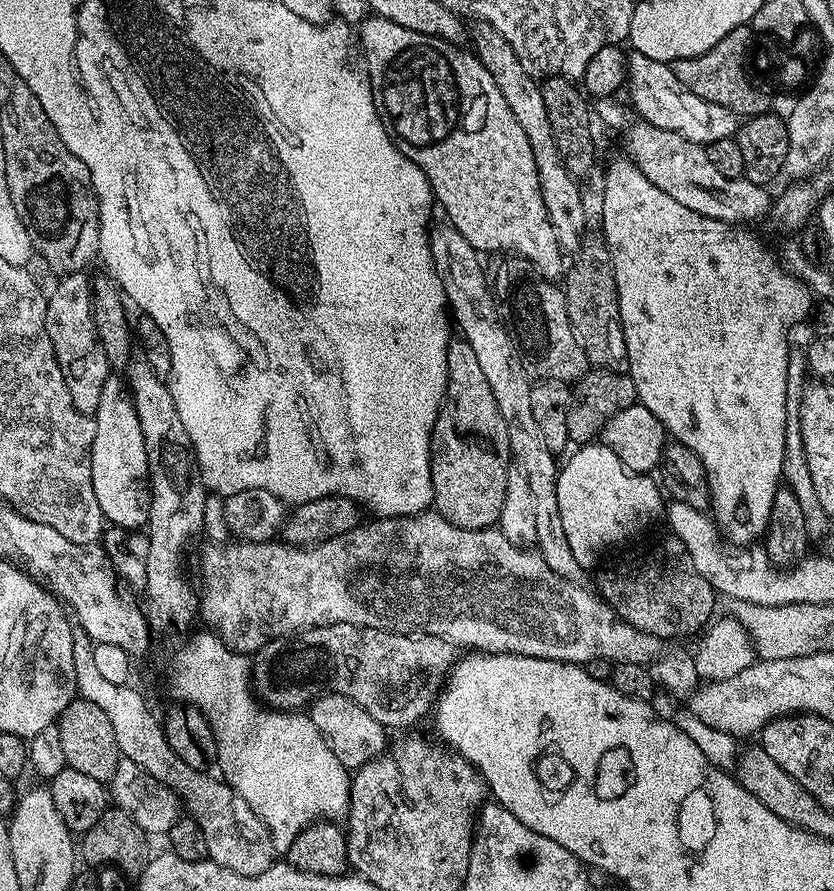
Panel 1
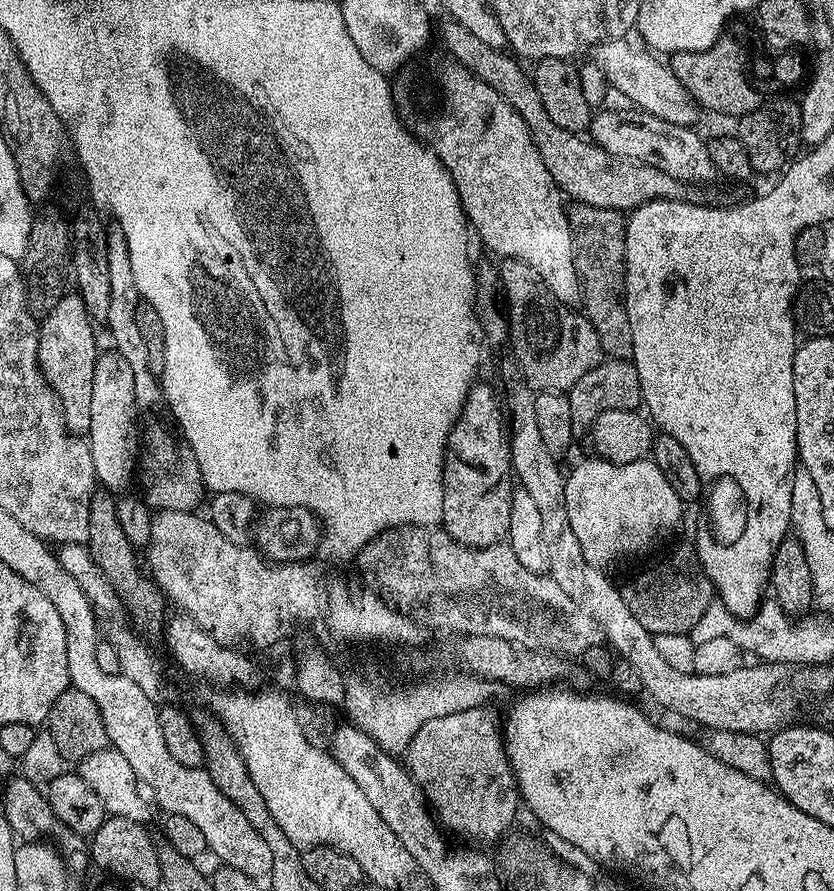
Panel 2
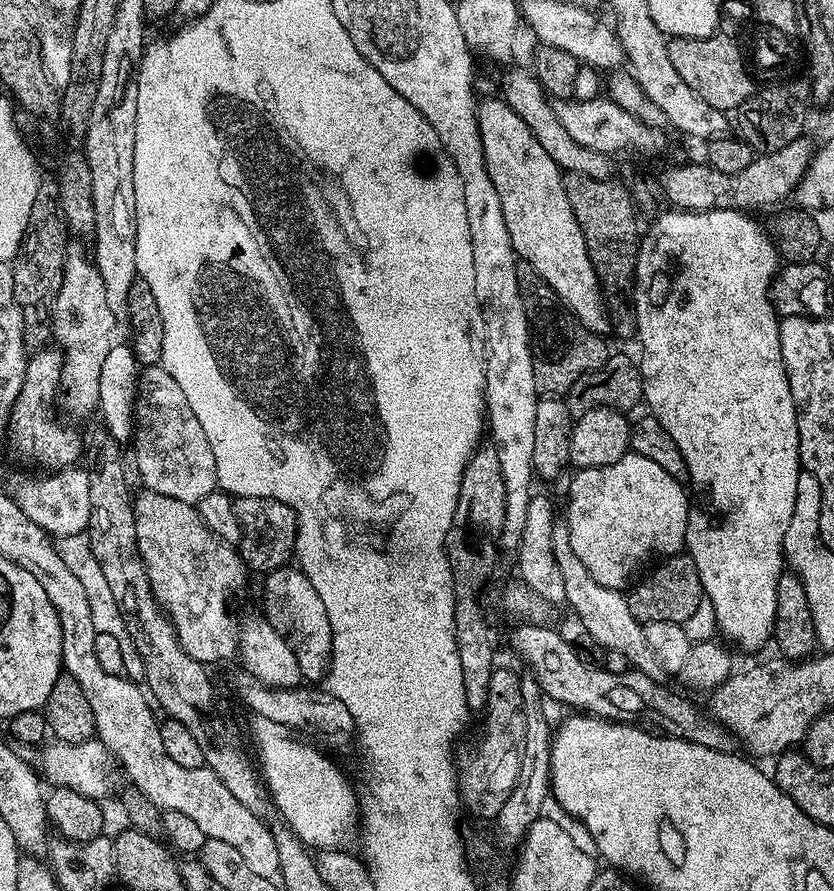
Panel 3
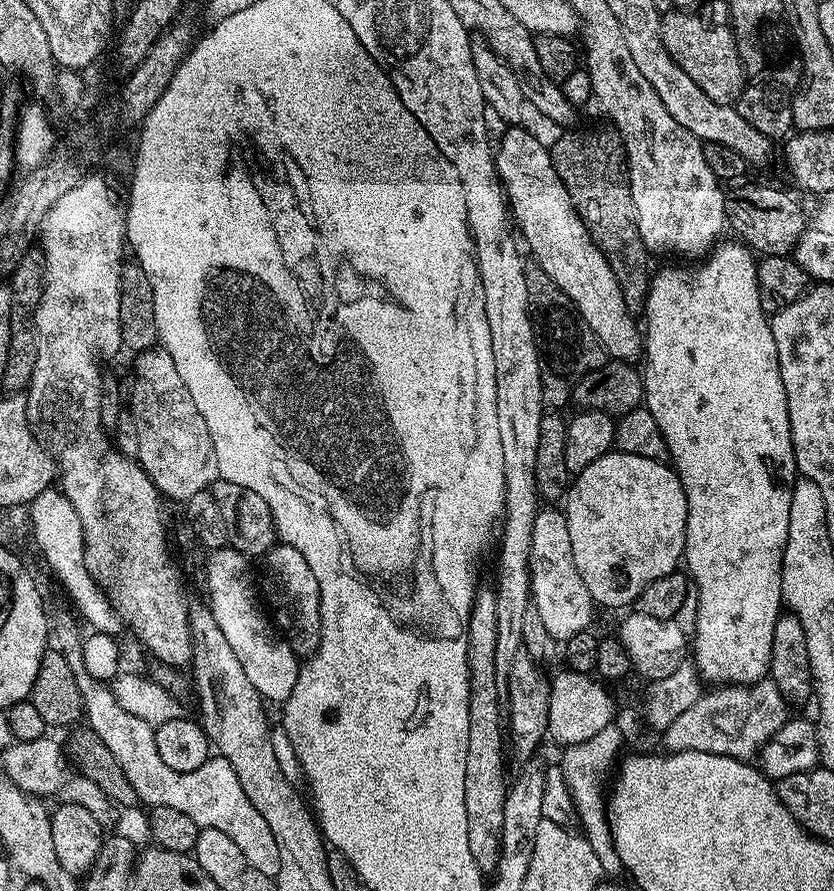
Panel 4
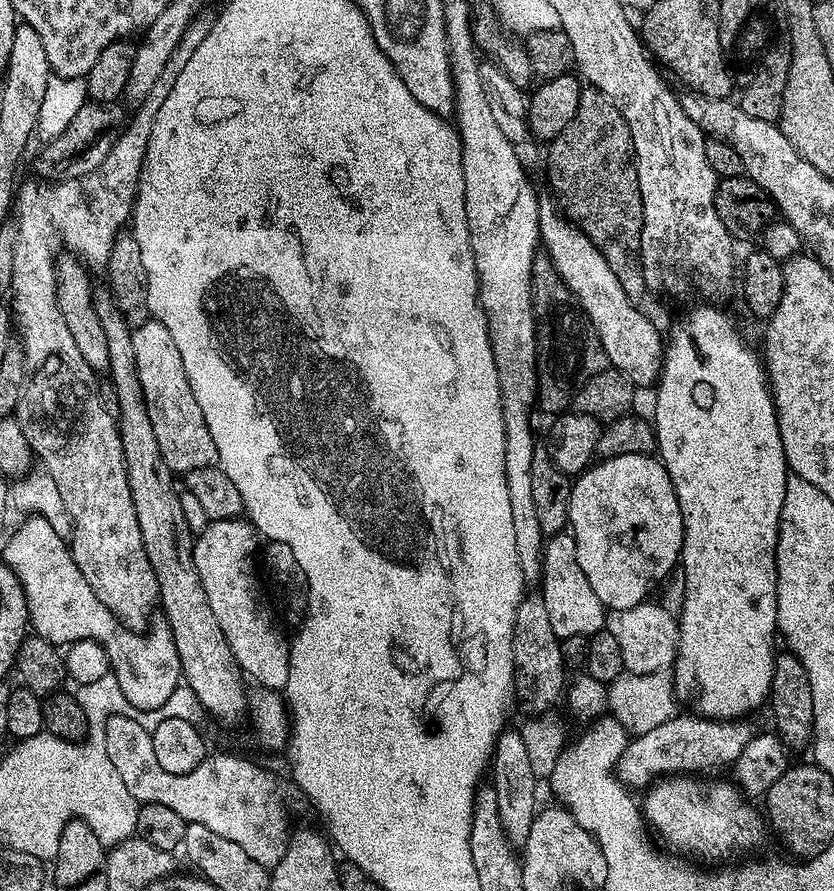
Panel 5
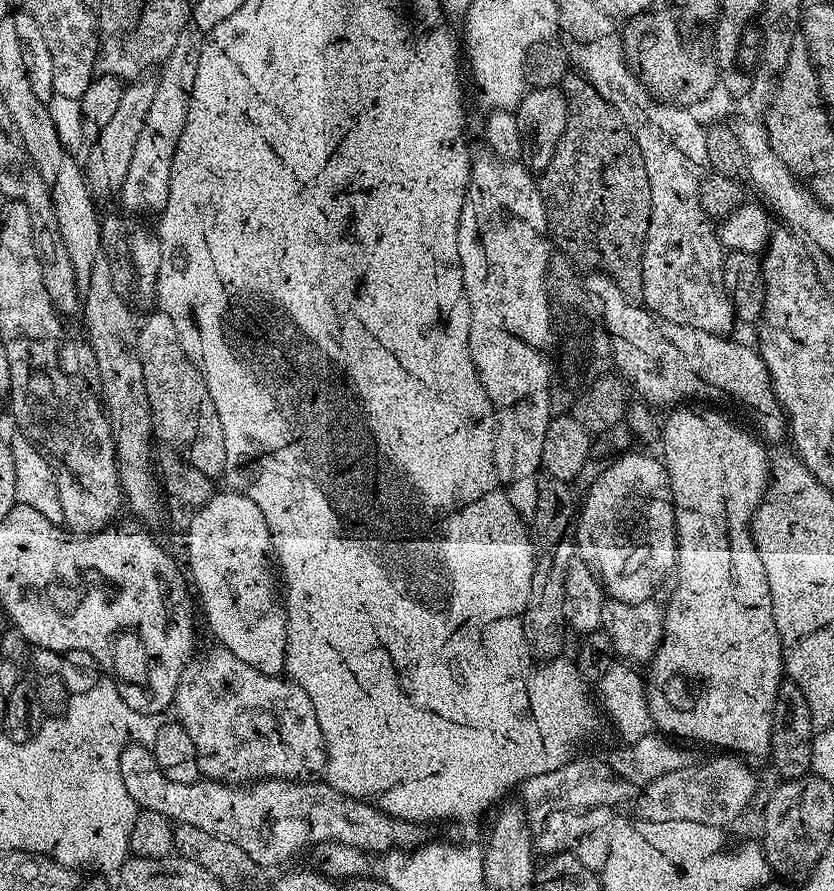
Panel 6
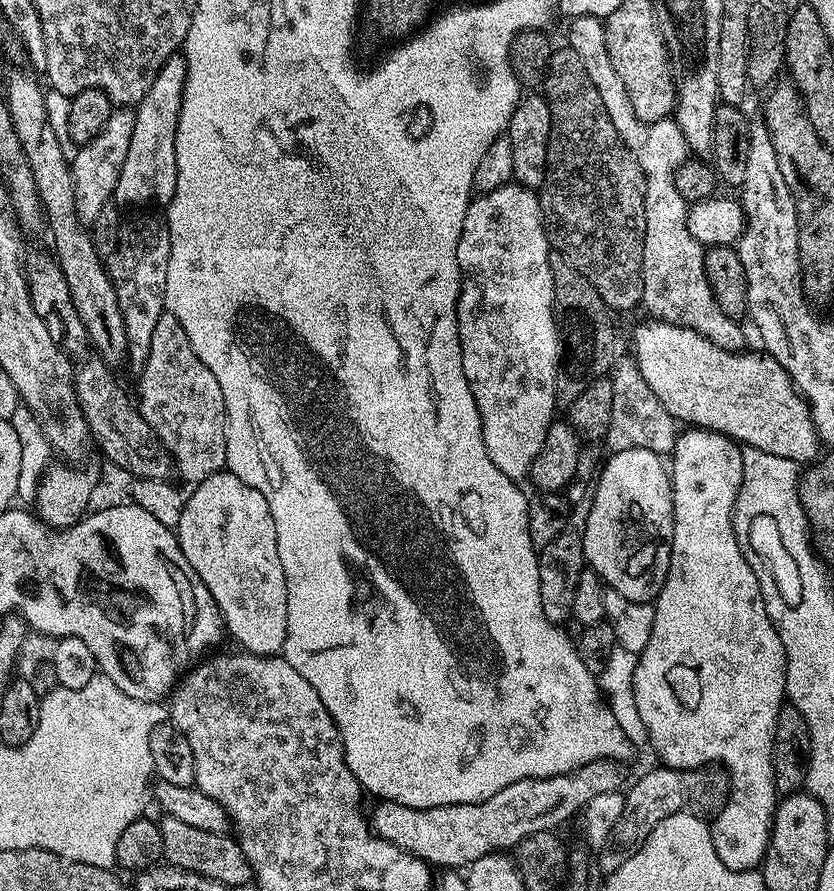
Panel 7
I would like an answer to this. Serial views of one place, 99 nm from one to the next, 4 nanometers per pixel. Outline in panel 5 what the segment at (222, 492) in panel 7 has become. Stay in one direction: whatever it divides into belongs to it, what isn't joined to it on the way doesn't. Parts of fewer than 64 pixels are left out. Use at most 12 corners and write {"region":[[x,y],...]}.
{"region":[[247,519],[211,521],[194,566],[241,672],[283,690],[290,640],[260,597]]}

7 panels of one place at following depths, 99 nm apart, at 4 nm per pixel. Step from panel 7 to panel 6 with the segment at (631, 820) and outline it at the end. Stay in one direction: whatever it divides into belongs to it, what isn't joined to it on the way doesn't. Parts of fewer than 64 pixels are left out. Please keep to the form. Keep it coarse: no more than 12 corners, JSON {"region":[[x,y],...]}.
{"region":[[743,755],[654,778],[635,815],[727,829],[756,796]]}

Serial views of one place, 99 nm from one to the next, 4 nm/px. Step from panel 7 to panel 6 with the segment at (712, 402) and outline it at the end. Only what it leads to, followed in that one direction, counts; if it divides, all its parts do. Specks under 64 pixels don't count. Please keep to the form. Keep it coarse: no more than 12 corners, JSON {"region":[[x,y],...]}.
{"region":[[583,277],[615,371],[652,406],[725,396],[765,441],[788,436],[753,345],[656,316]]}

